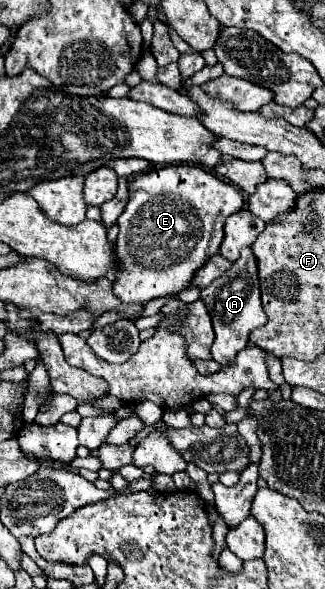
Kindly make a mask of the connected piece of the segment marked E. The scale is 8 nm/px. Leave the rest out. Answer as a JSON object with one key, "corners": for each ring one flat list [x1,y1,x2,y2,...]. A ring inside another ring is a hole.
{"corners":[[165,166,137,176,129,184,129,202,117,220,119,272,113,288,115,296,123,302,143,304,189,288,193,274,219,250,225,220,239,212,243,204,241,190,199,166],[217,214,219,236,215,232]]}

